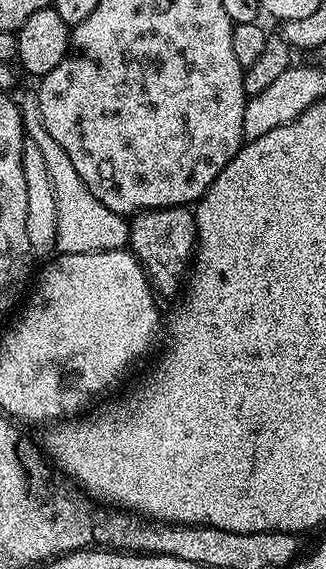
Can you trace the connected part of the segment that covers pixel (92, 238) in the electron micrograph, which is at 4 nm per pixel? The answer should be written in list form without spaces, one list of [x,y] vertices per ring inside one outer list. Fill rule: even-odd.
[[[29,93],[25,99],[19,100],[20,116],[24,122],[25,136],[42,152],[43,159],[46,160],[46,173],[50,173],[50,185],[54,185],[54,205],[58,205],[58,233],[56,234],[56,251],[61,255],[70,253],[98,253],[99,251],[118,251],[128,247],[128,225],[129,220],[123,215],[116,215],[90,189],[86,189],[86,181],[78,177],[78,169],[74,169],[74,164],[70,162],[70,157],[54,137],[50,137],[50,132],[46,130],[46,125],[42,121],[40,112],[40,102],[36,100],[35,94]]]

